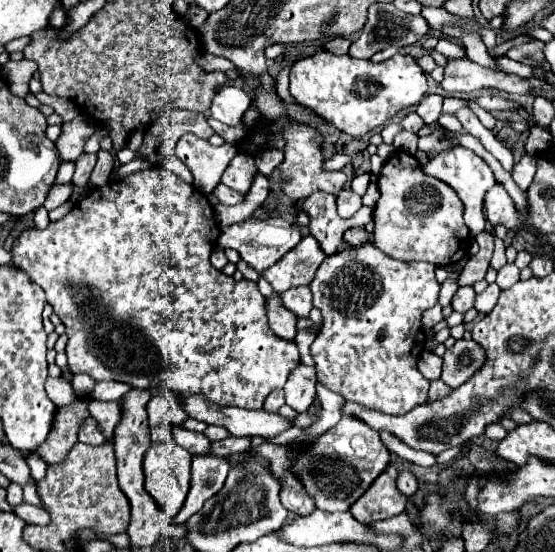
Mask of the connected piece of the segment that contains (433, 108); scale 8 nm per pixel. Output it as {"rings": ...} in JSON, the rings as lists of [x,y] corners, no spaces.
{"rings":[[[426,95],[426,99],[422,99],[422,103],[418,103],[416,107],[416,113],[424,121],[424,125],[434,125],[436,119],[440,117],[440,111],[442,111],[440,95]]]}

